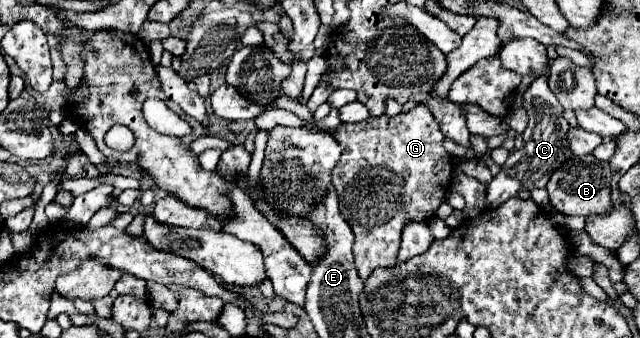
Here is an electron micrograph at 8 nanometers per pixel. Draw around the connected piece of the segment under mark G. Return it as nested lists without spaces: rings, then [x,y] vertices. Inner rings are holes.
[[[425,104],[399,116],[369,116],[363,122],[341,124],[333,134],[341,146],[341,158],[333,168],[341,214],[355,234],[355,266],[365,282],[377,268],[389,268],[397,260],[401,230],[409,222],[429,222],[445,200],[453,176],[453,162],[443,148],[445,136]]]

